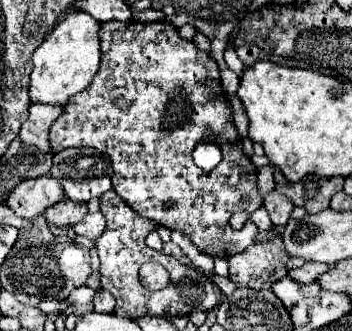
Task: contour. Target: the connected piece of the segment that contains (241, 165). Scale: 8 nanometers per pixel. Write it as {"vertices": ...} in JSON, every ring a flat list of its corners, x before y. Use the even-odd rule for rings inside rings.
{"vertices":[[107,21,107,23,101,23,101,29,99,29,99,41,101,41,101,67,99,67,99,73,95,75,93,83,87,87,87,91,81,91,79,95,75,95,75,99,71,99,71,103,67,103,65,111,55,119,55,123,51,125,51,147,53,151,63,151,67,147,95,147,97,151,109,155,111,163,113,163,113,189,119,193,119,197,133,209,137,211,141,217,147,217,151,221,155,221,157,225,163,225,167,229,179,229,181,233,185,233,197,247,201,253,209,255,209,257,231,257,231,255,237,255,237,253,243,253,247,247,251,247,257,239,257,225,247,221,239,231,233,229,229,225,229,217,231,213,235,211,247,211,247,213,253,213,255,209,259,209,263,205,263,199,257,191,257,169,255,165,251,163,251,159,243,153,241,149,241,137,233,125,233,119,231,119,231,107,229,107,229,101,227,101,227,95,221,87,221,81,219,81,219,69,217,69,217,63,213,61,213,57,201,49,195,47,193,41,185,41,179,37,177,29,169,23,169,21,157,21,157,23,141,23,141,21,127,21,127,23,121,23,121,21],[203,141,213,141,213,143,223,143,221,145,221,151,223,151,223,161,213,169,213,171,203,171,199,167,195,167,193,159,191,159,191,153,195,149,195,145,203,143]]}

